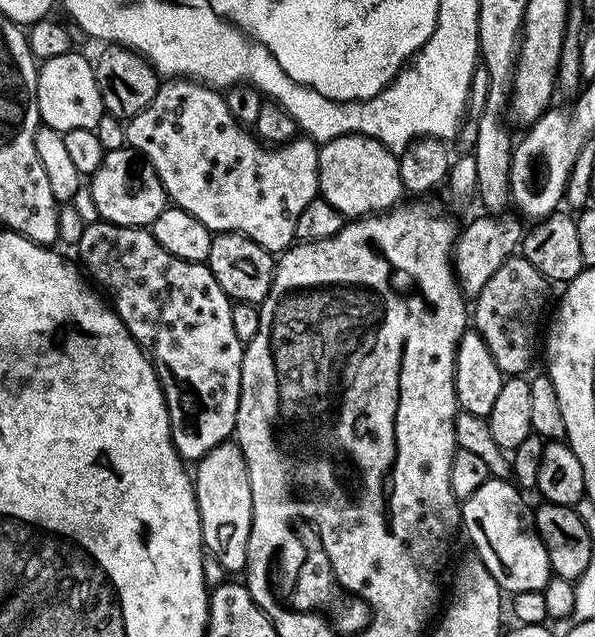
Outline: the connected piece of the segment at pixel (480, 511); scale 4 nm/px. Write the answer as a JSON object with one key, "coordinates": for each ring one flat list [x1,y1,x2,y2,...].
{"coordinates":[[492,476,473,496,461,502,461,526,465,534,467,530,467,538,475,549,472,551,489,568,499,589,511,596,544,590,553,577,549,552,545,552,545,544,535,527,532,507,523,503,522,496,514,481]]}

